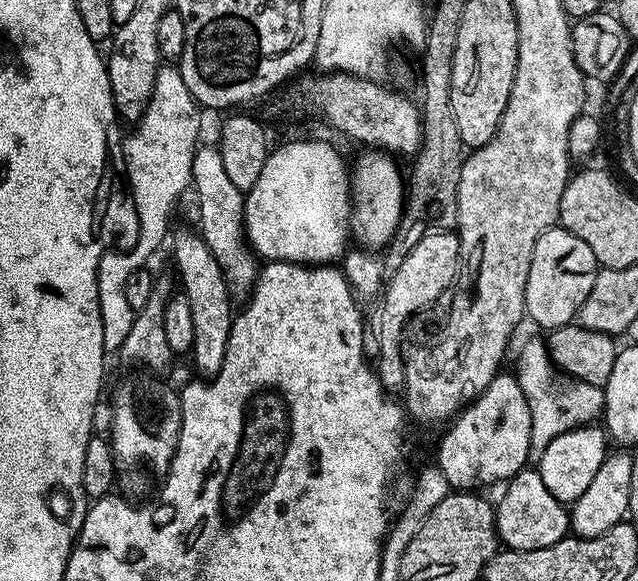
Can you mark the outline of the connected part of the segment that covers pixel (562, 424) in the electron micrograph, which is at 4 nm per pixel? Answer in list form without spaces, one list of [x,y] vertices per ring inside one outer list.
[[[540,339],[526,340],[520,347],[520,356],[517,357],[514,368],[516,380],[532,415],[530,451],[536,457],[559,434],[576,427],[595,424],[604,410],[604,388],[589,387],[587,383],[581,383],[579,378],[561,373],[550,354],[549,344],[545,340],[544,343]]]

